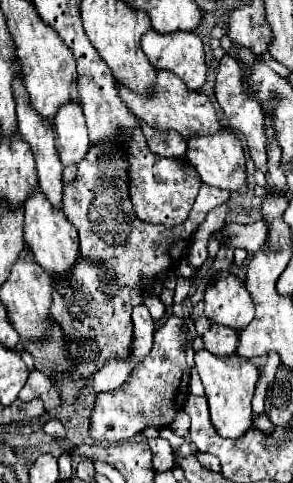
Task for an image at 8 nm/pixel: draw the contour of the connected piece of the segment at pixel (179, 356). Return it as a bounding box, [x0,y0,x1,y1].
[90,315,190,443]

